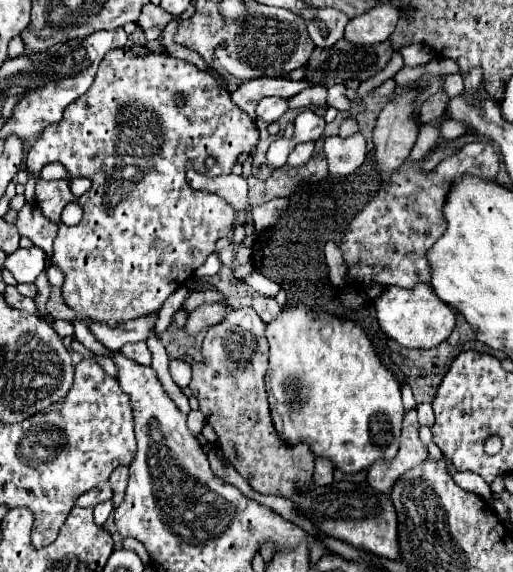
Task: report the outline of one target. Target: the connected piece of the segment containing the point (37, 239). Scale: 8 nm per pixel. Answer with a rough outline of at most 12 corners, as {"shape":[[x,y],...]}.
{"shape":[[38,206],[18,210],[16,228],[48,258],[54,254],[58,226]]}

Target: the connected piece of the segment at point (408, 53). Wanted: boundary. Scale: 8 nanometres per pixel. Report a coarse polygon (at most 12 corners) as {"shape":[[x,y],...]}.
{"shape":[[430,46],[402,48],[406,66],[424,66],[434,58]]}

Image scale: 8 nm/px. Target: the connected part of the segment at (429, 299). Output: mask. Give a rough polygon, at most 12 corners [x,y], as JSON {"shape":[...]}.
{"shape":[[428,284],[386,288],[380,328],[404,348],[434,348],[456,326]]}

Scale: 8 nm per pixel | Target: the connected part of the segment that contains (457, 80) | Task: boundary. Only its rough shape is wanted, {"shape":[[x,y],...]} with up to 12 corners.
{"shape":[[460,74],[444,76],[444,90],[450,98],[464,94]]}

